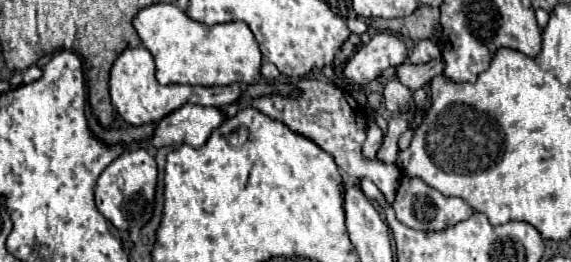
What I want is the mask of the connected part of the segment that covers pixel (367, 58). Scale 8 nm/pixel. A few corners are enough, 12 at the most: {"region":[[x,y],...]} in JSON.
{"region":[[377,33],[345,63],[353,85],[375,81],[401,65],[407,49],[399,37]]}

